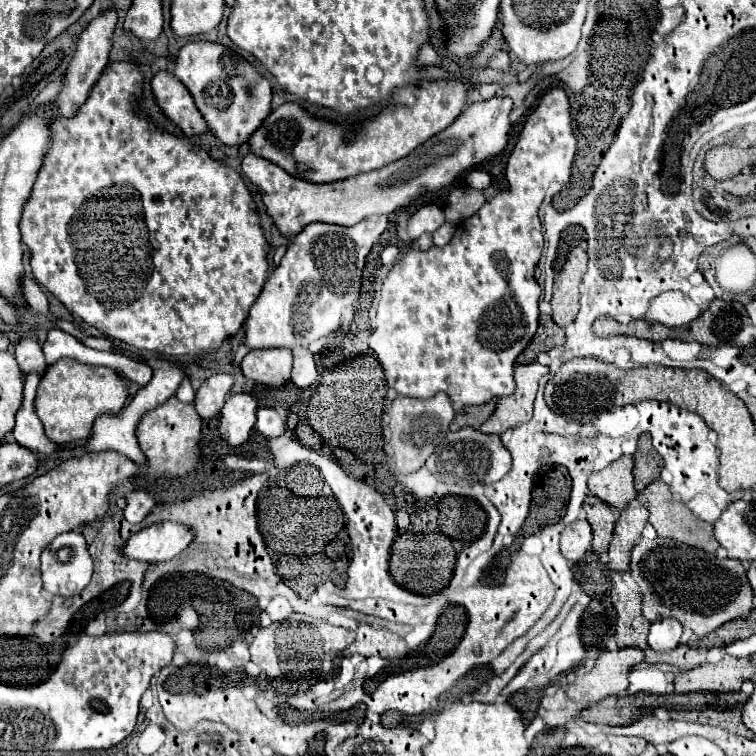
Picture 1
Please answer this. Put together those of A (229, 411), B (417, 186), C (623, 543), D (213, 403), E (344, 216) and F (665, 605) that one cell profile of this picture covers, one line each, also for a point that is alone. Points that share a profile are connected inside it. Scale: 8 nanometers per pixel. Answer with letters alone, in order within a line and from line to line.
A
B E
C
D
F

